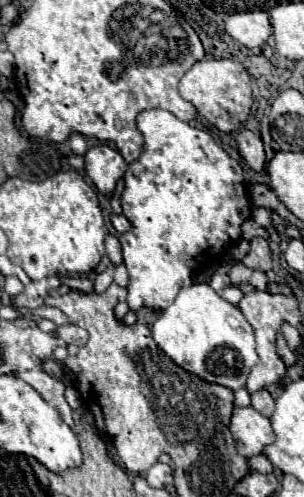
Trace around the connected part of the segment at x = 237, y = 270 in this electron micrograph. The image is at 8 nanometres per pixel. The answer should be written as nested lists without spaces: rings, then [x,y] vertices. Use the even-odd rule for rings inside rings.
[[[239,261],[239,263],[235,263],[235,265],[229,269],[229,277],[231,277],[231,283],[233,283],[233,285],[249,283],[251,273],[253,273],[253,271],[251,271],[249,267],[245,267],[241,261]]]

